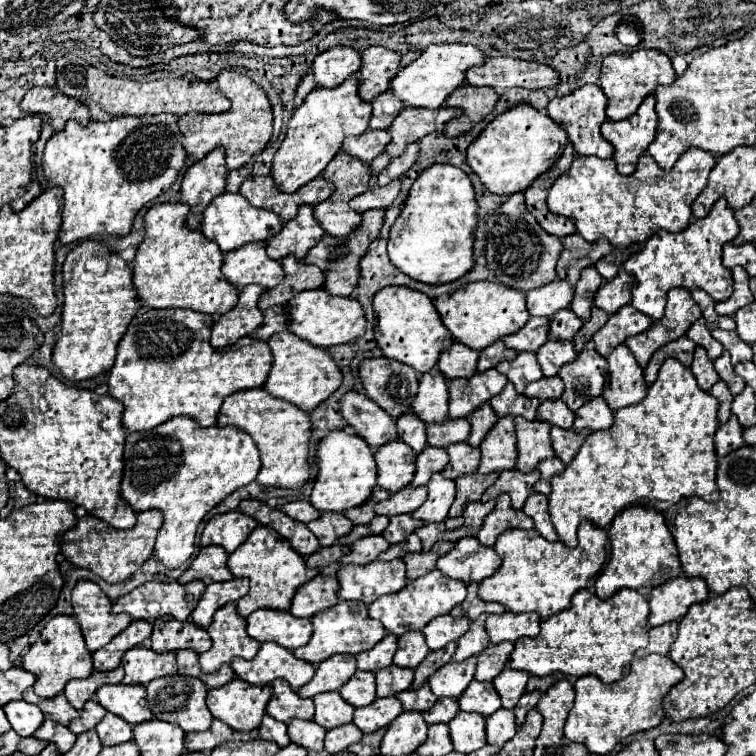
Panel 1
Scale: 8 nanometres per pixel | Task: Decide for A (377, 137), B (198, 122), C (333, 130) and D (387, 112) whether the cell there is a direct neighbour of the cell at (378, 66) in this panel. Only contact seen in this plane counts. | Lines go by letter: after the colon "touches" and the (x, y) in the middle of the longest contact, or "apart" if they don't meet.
A: apart
B: apart
C: touches (358, 91)
D: touches (379, 95)

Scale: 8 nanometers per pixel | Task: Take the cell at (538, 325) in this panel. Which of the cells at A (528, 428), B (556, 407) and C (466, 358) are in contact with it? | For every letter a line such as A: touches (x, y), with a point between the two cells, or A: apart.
A: apart
B: apart
C: apart

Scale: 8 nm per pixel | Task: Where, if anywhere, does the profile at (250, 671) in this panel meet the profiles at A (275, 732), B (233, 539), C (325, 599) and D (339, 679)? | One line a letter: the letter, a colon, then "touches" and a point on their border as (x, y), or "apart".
A: apart
B: apart
C: apart
D: touches (307, 681)

